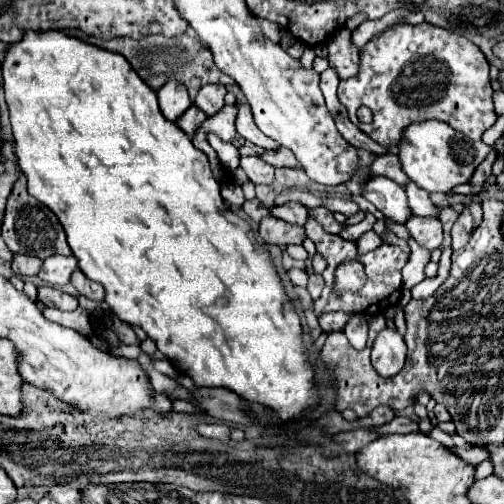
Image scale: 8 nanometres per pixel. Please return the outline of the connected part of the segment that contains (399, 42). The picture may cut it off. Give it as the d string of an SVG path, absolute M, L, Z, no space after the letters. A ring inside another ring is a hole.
M426 21L420 25L394 23L394 27L388 27L382 35L376 35L376 39L372 39L372 43L360 51L358 73L350 79L340 81L338 87L338 99L346 107L350 121L384 147L398 145L402 141L402 129L406 129L410 123L420 123L428 119L444 121L470 139L482 139L484 131L496 121L492 93L494 91L490 87L488 61L484 53L466 37L442 27L434 27ZM362 105L370 107L374 115L374 121L370 125L360 123L356 117L356 111Z

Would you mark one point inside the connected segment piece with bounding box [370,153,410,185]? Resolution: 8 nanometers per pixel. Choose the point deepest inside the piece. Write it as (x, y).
(388, 165)

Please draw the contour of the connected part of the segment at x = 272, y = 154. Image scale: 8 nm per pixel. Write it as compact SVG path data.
M282 147L278 151L264 151L262 161L270 163L272 167L292 167L292 169L302 169L302 165L296 161L296 157L292 155L290 149Z

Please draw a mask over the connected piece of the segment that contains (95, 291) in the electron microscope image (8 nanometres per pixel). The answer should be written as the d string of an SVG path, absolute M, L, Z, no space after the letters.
M76 269L72 273L72 285L78 289L80 295L84 295L88 299L94 299L94 301L102 301L104 299L104 287L100 283L90 281L80 269Z

